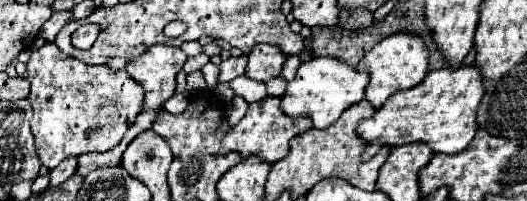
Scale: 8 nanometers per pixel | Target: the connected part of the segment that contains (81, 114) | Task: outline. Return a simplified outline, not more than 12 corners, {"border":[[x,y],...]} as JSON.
{"border":[[54,42],[26,68],[40,162],[106,152],[142,112],[124,68]]}

